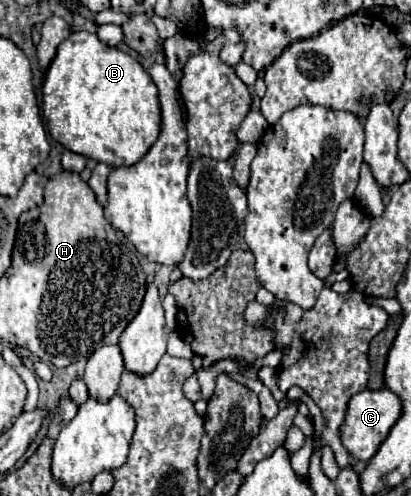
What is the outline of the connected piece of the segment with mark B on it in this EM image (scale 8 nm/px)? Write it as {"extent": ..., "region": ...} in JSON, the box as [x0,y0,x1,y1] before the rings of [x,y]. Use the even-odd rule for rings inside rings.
{"extent":[43,32,161,166],"region":[[[73,32],[57,50],[57,56],[55,60],[51,62],[49,70],[45,72],[45,80],[43,80],[43,114],[45,118],[49,120],[49,132],[53,136],[53,140],[61,142],[67,150],[75,152],[75,154],[81,154],[85,158],[93,158],[97,162],[103,162],[103,164],[109,164],[109,166],[131,166],[135,162],[139,162],[147,150],[153,146],[153,142],[157,140],[159,132],[161,132],[161,106],[159,106],[159,94],[157,94],[157,86],[155,82],[151,80],[151,76],[147,74],[147,70],[129,54],[121,52],[119,48],[113,48],[113,46],[107,46],[99,40],[97,34],[93,32]]]}

